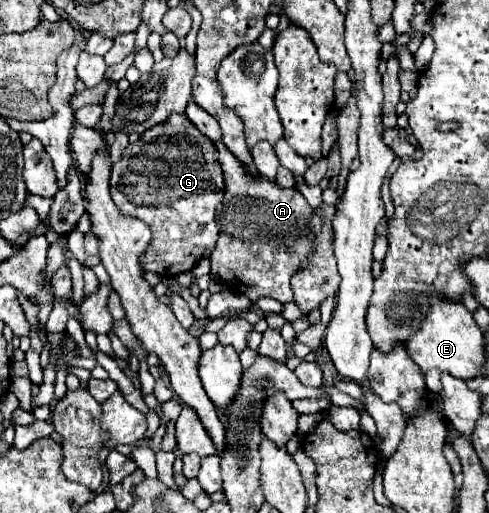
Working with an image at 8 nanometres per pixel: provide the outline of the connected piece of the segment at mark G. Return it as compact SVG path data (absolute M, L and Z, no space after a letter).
M169 115L167 121L151 127L151 131L145 131L137 143L129 143L129 147L125 147L121 161L117 161L111 171L111 197L119 211L123 211L125 215L139 217L153 231L151 247L147 247L143 255L145 271L157 275L159 271L163 271L165 275L179 275L181 271L191 271L203 257L203 253L215 247L219 235L215 223L215 207L223 199L223 173L215 159L215 147L211 139L199 135L199 129L185 115Z

